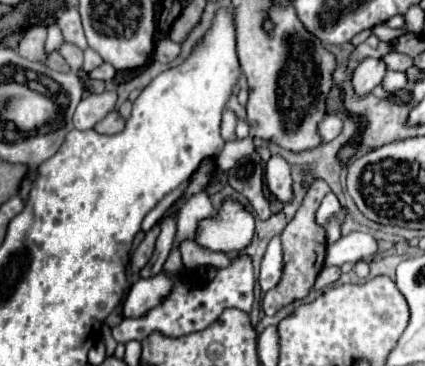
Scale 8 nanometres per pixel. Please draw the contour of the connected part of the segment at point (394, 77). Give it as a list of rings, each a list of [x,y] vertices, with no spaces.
[[[387,70],[382,84],[389,94],[393,94],[405,88],[408,84],[406,73]]]

